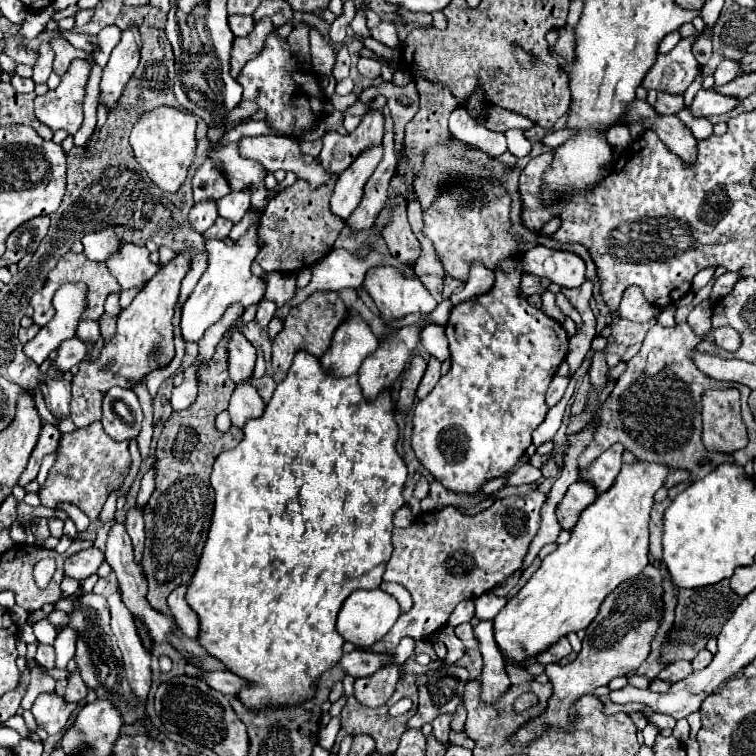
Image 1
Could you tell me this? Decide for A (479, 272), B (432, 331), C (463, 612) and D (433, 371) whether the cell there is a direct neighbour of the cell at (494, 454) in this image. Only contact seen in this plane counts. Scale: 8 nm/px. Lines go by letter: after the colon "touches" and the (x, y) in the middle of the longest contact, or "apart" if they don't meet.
A: touches (481, 293)
B: touches (447, 342)
C: apart
D: touches (430, 390)

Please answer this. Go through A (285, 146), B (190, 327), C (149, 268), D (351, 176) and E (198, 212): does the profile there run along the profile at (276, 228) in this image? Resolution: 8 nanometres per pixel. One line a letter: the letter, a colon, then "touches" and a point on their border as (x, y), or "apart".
A: touches (315, 186)
B: touches (258, 239)
C: apart
D: touches (330, 200)
E: apart

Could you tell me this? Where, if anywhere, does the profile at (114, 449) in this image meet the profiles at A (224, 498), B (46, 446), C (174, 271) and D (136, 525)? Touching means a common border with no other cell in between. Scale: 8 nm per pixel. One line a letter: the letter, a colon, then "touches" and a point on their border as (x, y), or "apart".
A: apart
B: touches (58, 441)
C: touches (88, 424)
D: apart

